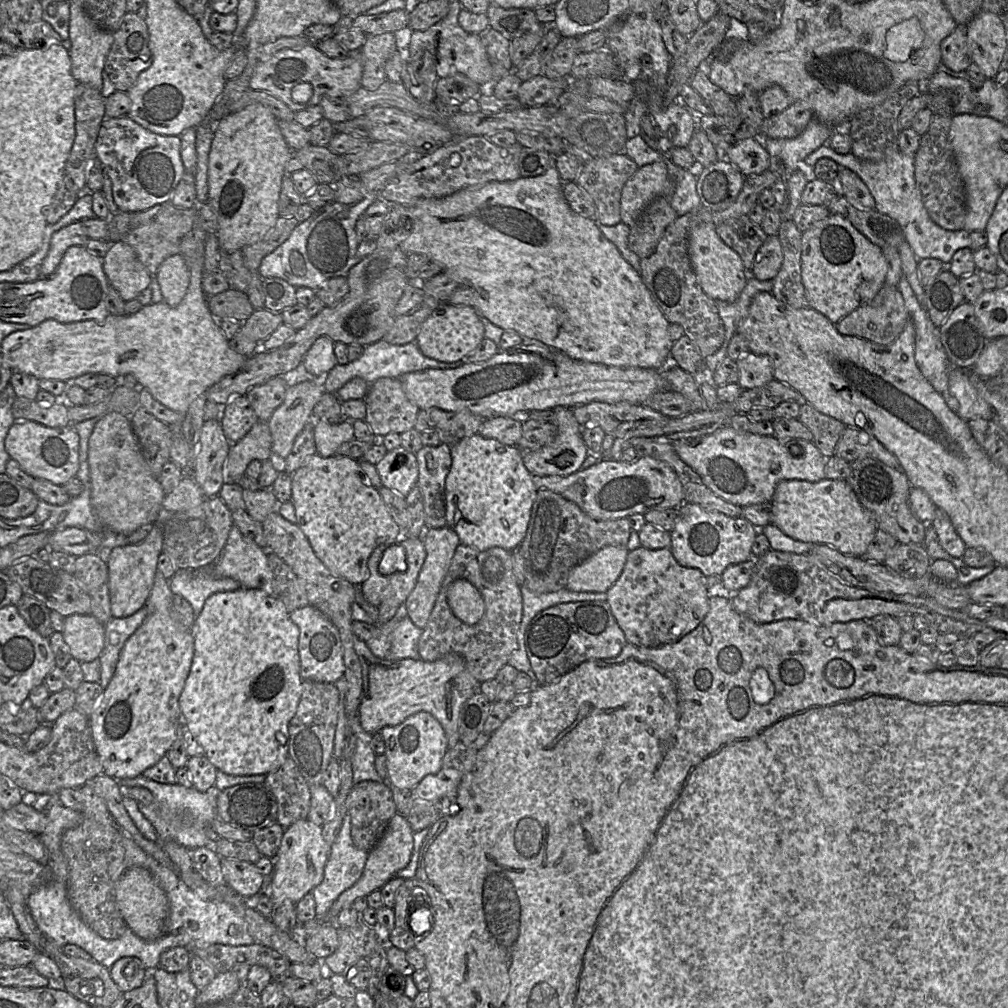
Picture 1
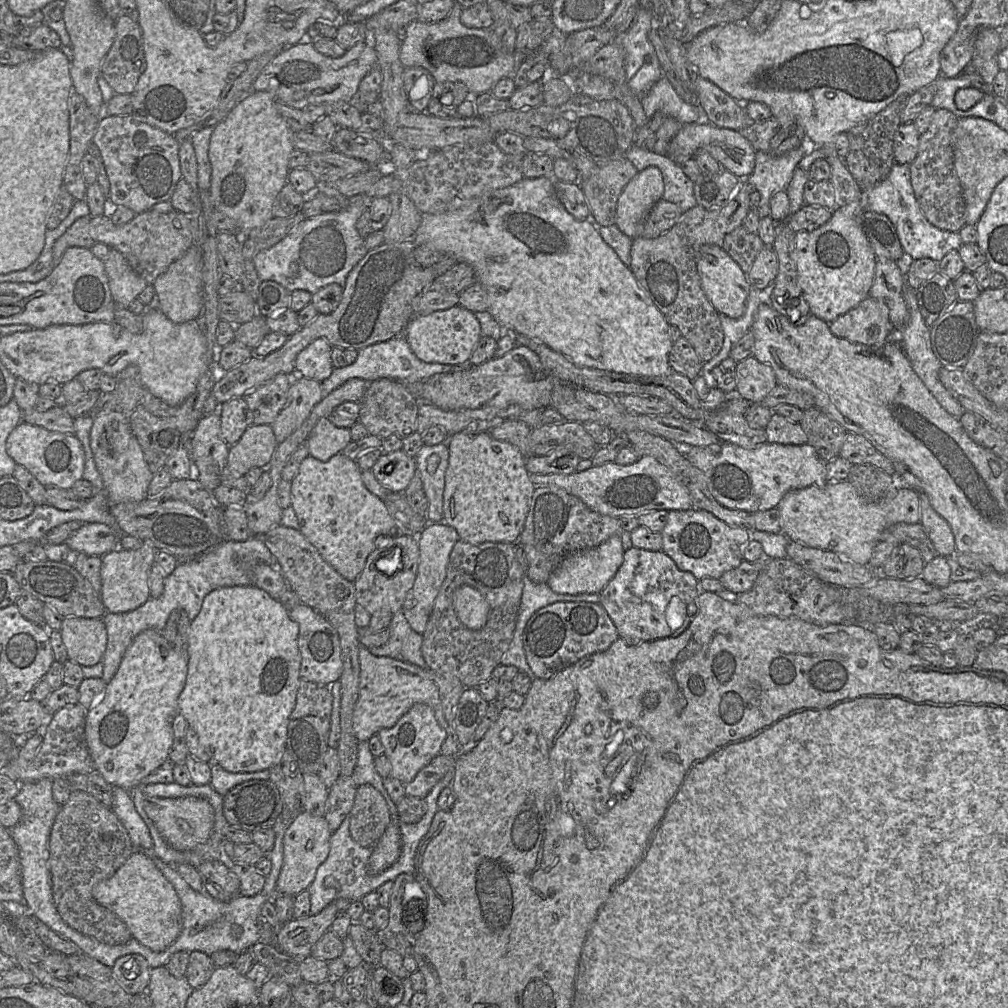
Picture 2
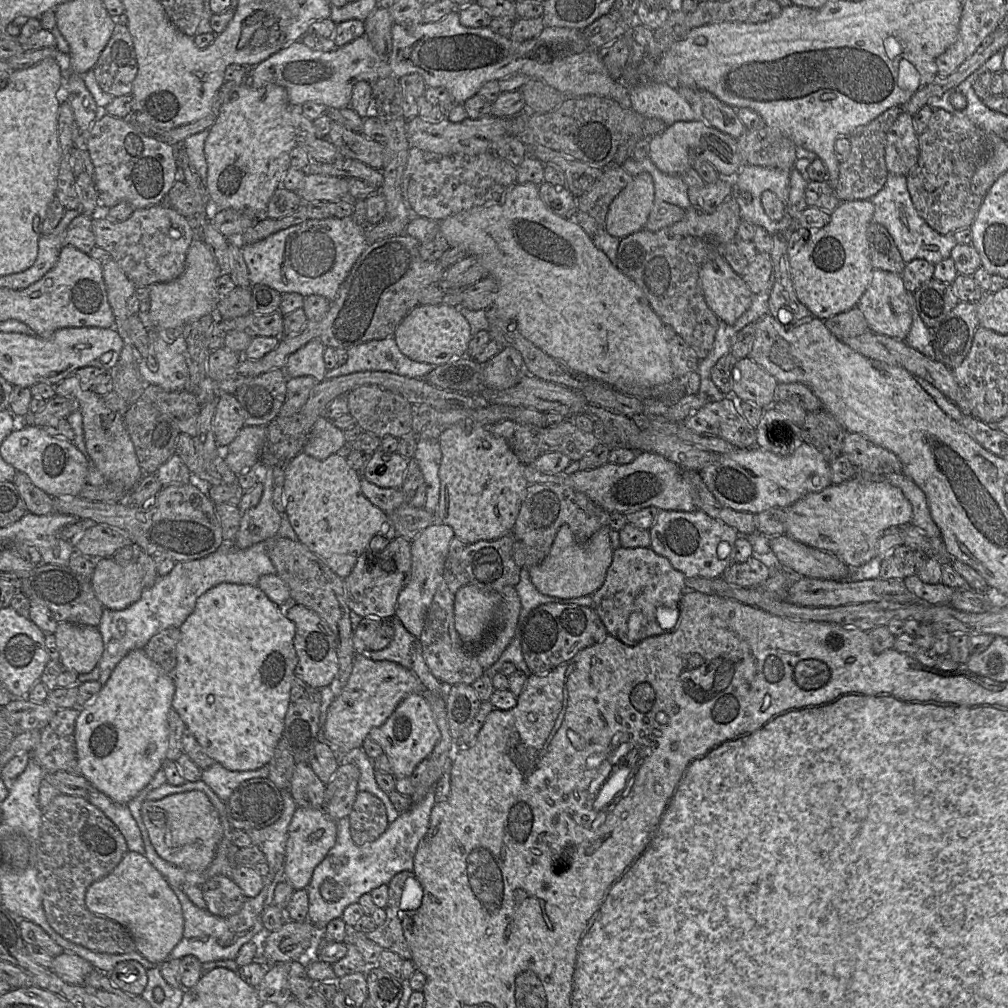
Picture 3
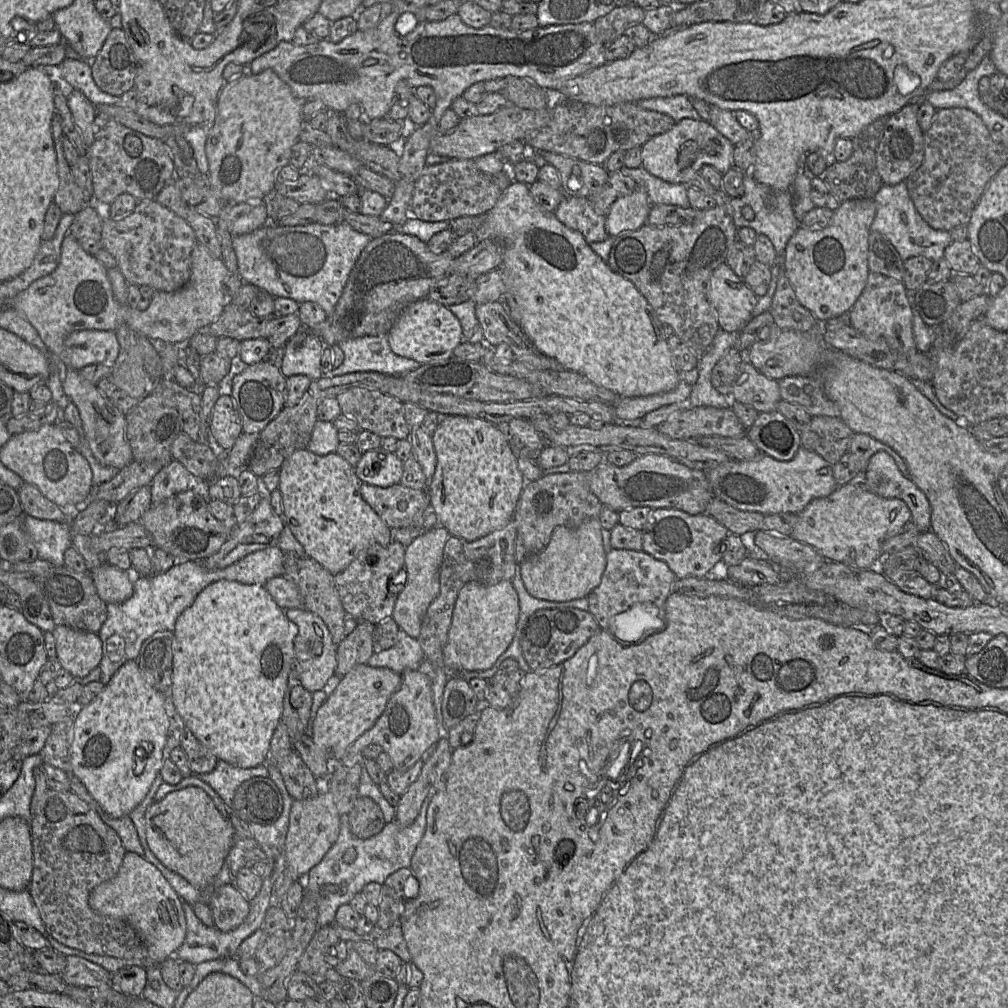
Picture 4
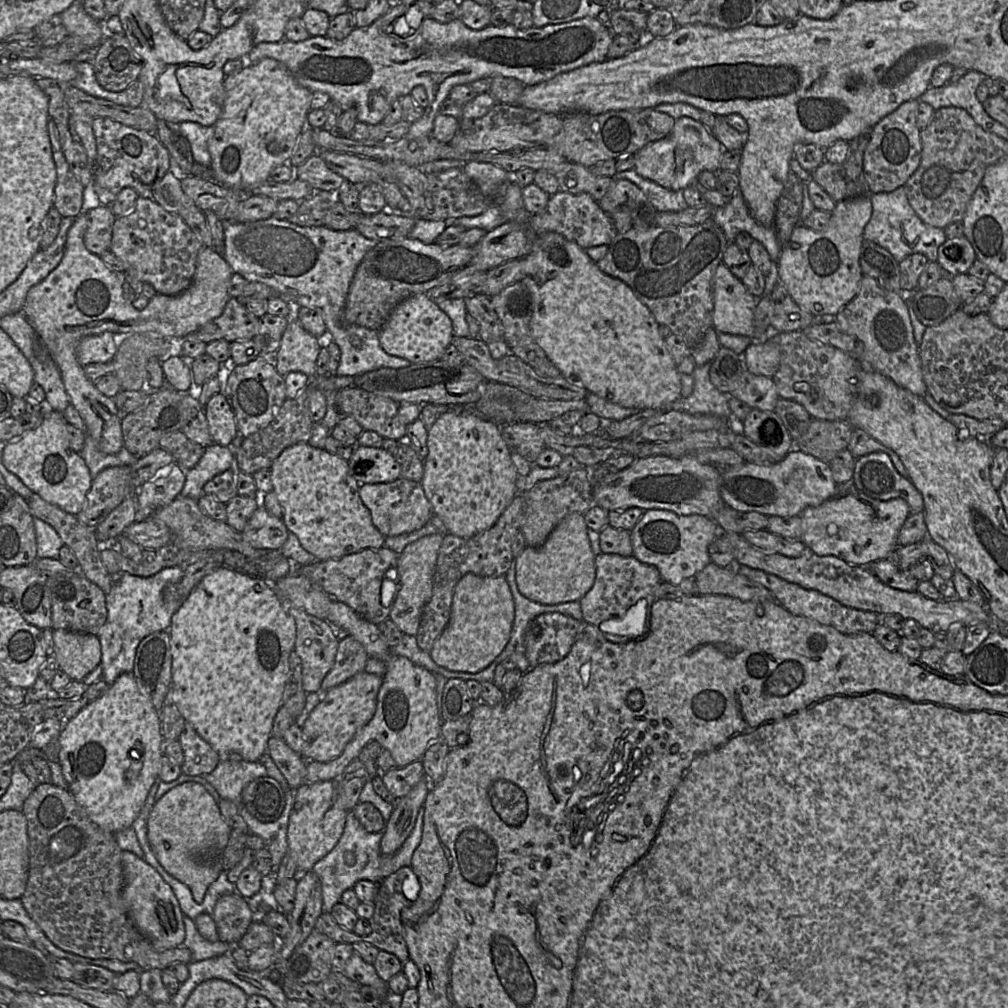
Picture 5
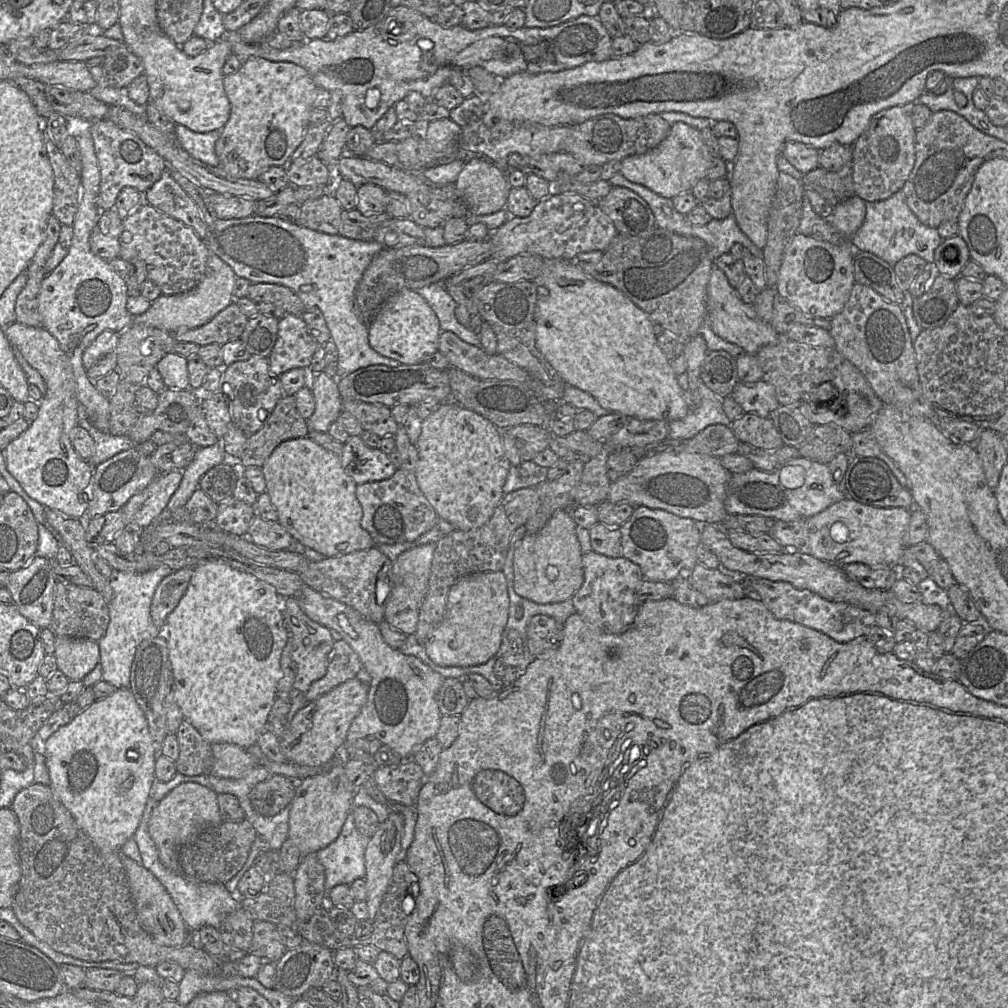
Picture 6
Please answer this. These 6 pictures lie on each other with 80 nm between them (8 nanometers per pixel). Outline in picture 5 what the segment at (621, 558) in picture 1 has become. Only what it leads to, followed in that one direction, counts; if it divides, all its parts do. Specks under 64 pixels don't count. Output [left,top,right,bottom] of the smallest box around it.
[515,514,595,605]

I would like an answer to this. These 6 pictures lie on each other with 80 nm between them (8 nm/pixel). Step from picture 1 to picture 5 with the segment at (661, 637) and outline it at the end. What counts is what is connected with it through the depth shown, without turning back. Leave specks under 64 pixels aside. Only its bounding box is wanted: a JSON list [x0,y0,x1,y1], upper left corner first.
[579,552,662,627]

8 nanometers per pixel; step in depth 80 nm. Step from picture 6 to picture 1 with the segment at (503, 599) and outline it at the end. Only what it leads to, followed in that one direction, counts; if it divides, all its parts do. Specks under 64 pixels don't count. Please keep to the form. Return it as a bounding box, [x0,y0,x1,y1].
[448,579,485,625]

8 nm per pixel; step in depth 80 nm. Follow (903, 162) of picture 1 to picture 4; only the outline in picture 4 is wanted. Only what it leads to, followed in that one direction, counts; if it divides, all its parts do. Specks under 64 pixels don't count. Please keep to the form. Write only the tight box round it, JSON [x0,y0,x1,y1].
[870,182,953,262]

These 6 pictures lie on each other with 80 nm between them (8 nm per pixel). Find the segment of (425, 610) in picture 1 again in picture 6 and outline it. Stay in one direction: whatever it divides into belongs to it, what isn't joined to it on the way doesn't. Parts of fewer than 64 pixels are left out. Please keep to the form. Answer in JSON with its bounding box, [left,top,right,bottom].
[384,543,436,635]

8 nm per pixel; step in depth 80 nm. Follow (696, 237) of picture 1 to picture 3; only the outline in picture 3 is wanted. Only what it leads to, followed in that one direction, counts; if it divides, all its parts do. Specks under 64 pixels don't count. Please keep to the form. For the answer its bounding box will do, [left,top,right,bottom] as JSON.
[699,256,754,325]

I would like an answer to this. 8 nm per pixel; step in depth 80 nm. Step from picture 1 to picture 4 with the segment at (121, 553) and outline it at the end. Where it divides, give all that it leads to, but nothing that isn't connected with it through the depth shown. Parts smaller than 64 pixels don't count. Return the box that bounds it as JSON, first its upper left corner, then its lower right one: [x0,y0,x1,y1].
[89,558,134,603]

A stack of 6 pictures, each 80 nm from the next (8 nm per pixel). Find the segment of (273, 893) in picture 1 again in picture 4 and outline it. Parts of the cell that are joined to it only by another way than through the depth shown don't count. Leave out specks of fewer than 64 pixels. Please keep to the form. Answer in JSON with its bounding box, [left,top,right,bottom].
[286,782,340,882]

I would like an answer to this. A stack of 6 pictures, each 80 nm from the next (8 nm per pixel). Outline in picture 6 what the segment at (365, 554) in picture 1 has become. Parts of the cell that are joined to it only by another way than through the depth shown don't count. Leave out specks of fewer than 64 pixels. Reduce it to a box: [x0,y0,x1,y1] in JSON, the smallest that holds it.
[260,437,376,557]

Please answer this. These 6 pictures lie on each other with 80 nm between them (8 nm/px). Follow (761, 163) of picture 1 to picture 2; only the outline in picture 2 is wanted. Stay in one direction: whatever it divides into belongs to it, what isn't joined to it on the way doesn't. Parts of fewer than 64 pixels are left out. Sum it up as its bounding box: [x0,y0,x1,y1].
[667,119,756,179]

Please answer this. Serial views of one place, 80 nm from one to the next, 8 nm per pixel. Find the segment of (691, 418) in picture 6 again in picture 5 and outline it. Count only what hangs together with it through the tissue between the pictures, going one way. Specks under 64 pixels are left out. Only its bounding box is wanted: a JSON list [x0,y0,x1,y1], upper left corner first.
[671,362,731,418]

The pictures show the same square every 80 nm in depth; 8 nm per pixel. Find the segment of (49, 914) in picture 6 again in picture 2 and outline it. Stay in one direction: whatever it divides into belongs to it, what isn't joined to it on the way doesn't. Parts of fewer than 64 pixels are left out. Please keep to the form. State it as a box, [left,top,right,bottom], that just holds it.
[48,792,134,946]

